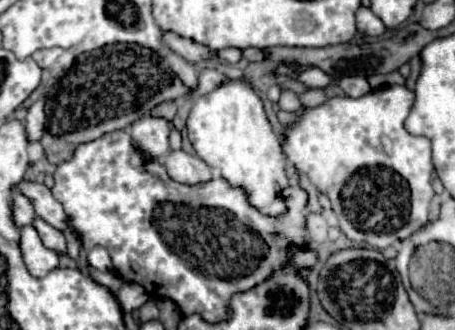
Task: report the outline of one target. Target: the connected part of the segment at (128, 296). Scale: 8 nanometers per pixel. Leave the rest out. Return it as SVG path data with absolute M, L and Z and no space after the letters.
M124 283L122 289L116 293L116 299L124 311L134 311L134 309L140 309L148 301L148 295L140 285Z

